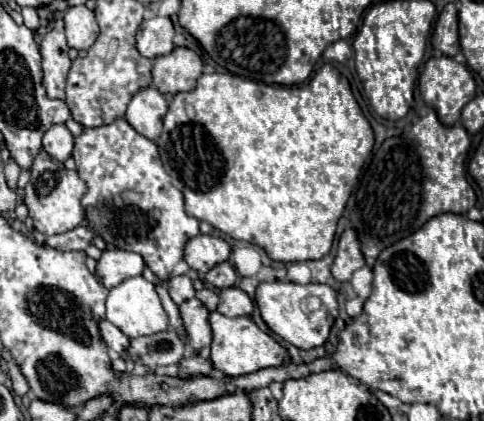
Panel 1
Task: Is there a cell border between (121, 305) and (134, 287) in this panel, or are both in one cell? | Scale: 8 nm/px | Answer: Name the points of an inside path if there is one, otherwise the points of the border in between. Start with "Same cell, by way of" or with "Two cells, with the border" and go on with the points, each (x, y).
Same cell, by way of (129, 305)

